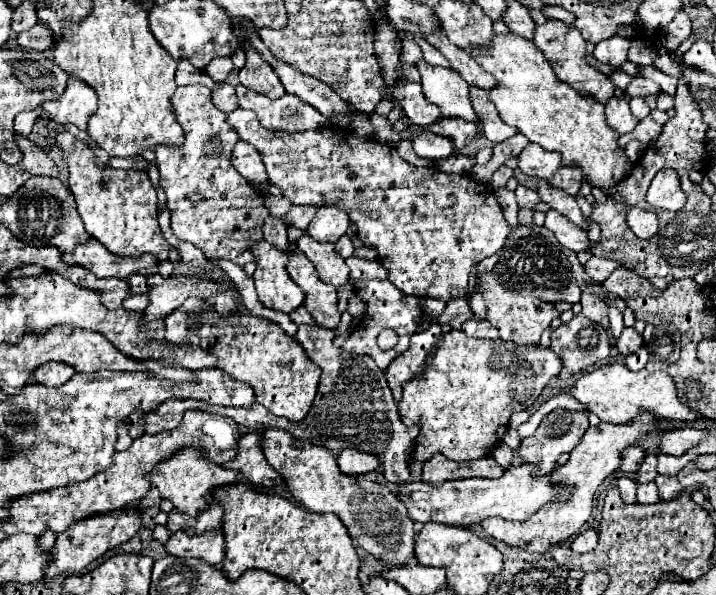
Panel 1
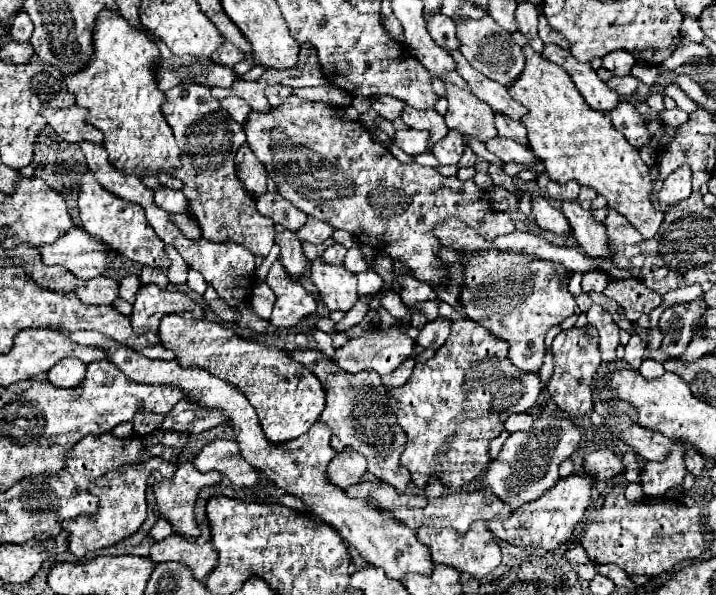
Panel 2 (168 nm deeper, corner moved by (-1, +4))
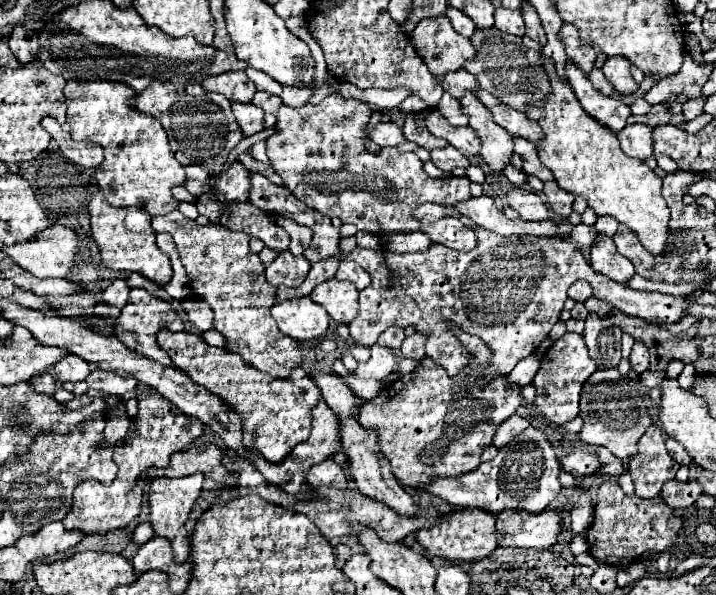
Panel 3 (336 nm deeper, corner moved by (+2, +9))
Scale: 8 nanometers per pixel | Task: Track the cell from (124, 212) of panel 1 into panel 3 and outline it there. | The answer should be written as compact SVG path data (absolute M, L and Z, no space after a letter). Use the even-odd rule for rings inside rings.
M102 198L90 200L88 210L90 210L90 234L100 248L102 262L108 268L140 272L142 276L146 276L158 284L166 284L172 278L170 260L156 246L156 232L150 226L152 218L150 218L150 214L146 214L146 210L140 210L134 206L116 208L116 206L110 206Z

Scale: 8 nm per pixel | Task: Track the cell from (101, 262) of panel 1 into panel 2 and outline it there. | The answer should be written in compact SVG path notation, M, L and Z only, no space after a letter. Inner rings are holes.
M73 227L53 245L39 247L39 255L45 265L63 265L77 279L93 279L105 271L115 253L83 229Z

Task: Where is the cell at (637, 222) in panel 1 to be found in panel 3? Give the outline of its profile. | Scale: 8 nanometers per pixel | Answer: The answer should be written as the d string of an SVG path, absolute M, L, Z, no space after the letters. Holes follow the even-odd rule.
M542 56L542 68L550 78L552 92L544 96L544 110L536 104L526 106L528 118L536 120L544 130L544 136L536 146L540 160L546 164L546 168L550 168L556 182L564 190L582 194L598 216L614 216L618 222L626 224L638 234L646 250L660 254L666 244L670 220L670 210L660 196L662 178L658 178L642 160L624 154L616 134L586 114L570 84L556 74L554 62Z

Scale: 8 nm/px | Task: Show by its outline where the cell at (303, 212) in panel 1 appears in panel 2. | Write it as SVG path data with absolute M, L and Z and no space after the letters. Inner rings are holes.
M265 193L257 197L257 211L291 231L297 231L307 221L307 215L301 213L297 207L293 207L279 193Z

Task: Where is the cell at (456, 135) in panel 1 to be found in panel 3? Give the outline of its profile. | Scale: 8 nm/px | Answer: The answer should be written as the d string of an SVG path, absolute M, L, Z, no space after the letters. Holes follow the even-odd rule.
M452 144L444 146L444 148L434 148L432 152L432 162L440 168L440 170L454 170L454 168L468 168L470 166L470 160L460 152L456 150Z

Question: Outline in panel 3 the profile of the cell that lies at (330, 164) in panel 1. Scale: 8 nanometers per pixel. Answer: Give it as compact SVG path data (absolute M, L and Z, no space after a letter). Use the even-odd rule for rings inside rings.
M332 92L318 104L306 102L300 108L282 104L276 116L278 120L276 120L274 132L272 136L266 138L266 154L270 160L268 164L274 168L274 172L282 178L284 186L298 200L306 202L310 208L314 208L316 212L328 218L338 216L342 224L352 224L358 230L370 232L376 236L408 234L414 230L424 230L422 222L418 222L412 214L424 202L458 206L472 198L470 180L466 176L462 178L450 176L450 178L434 180L424 172L422 160L416 154L400 154L396 158L382 158L380 154L368 152L364 148L364 124L368 124L372 110L368 104L360 100L354 100L354 98L346 100L340 94Z

